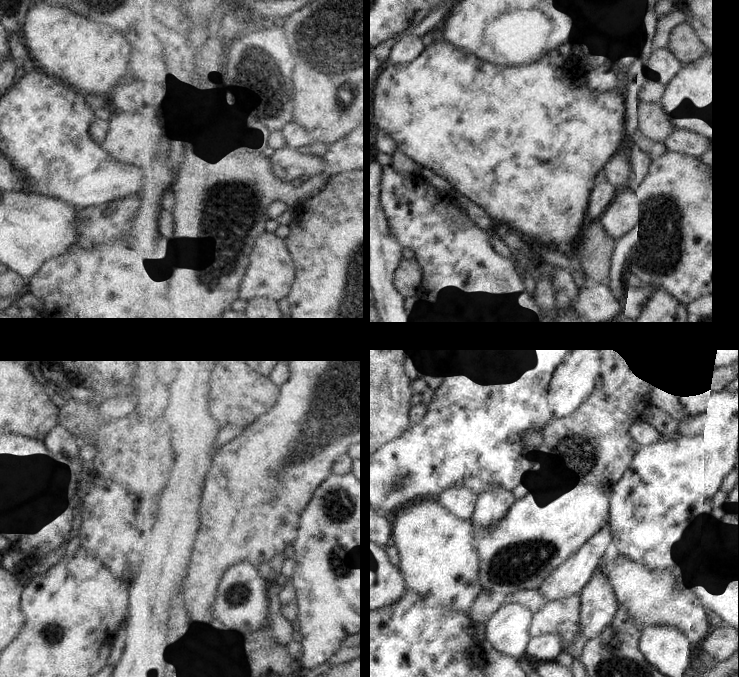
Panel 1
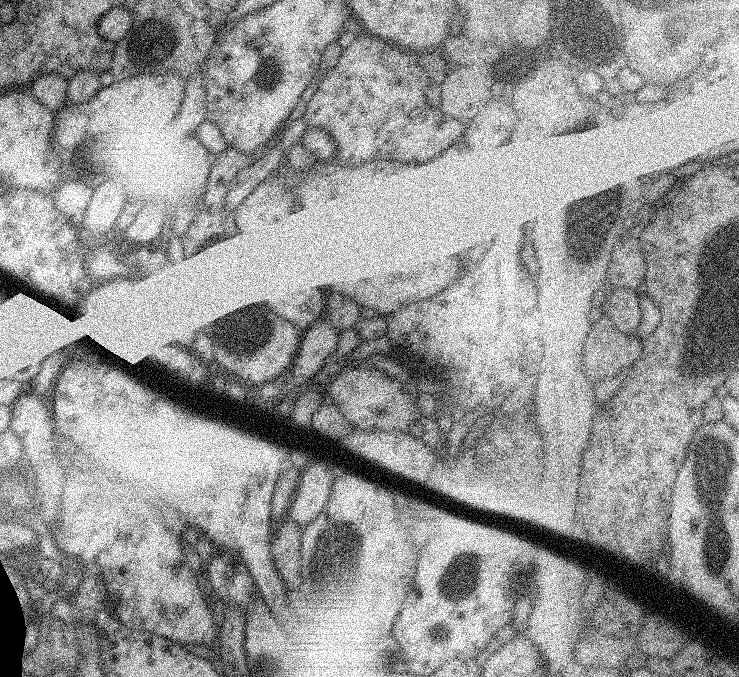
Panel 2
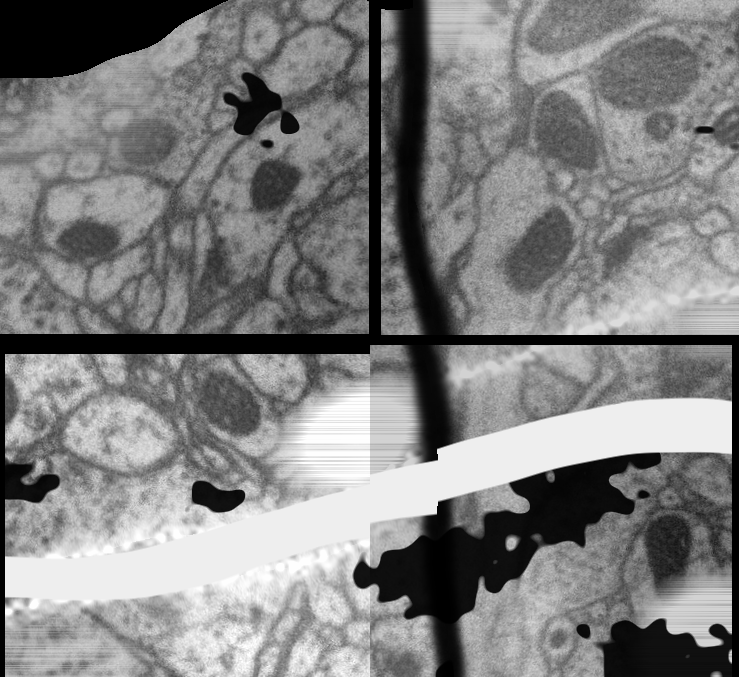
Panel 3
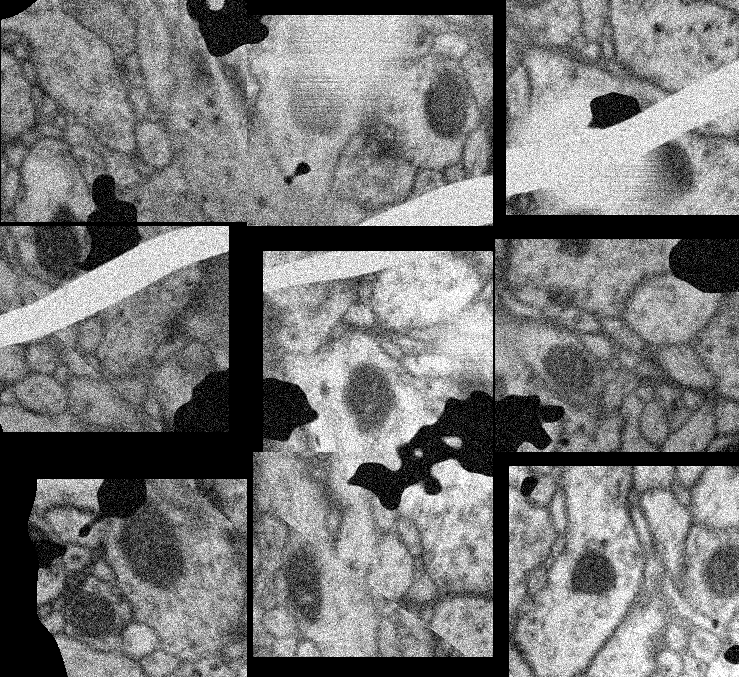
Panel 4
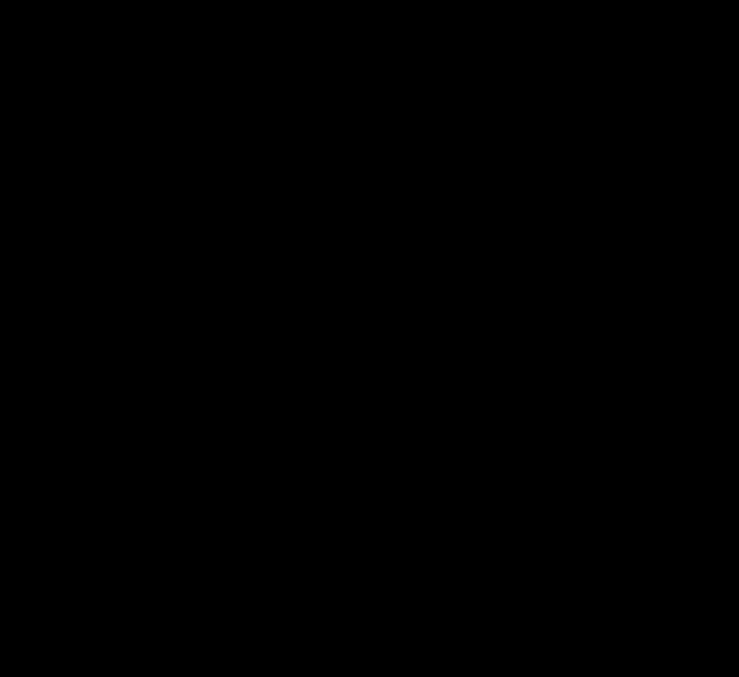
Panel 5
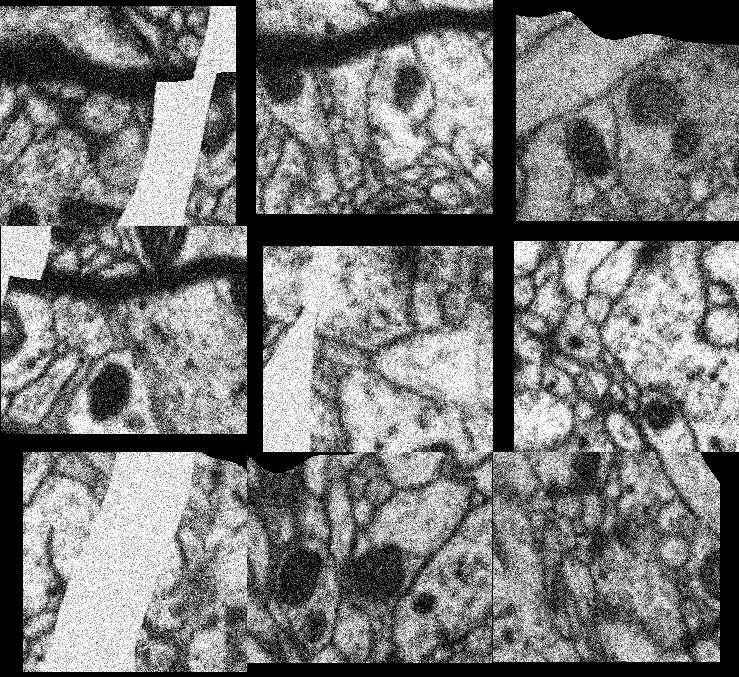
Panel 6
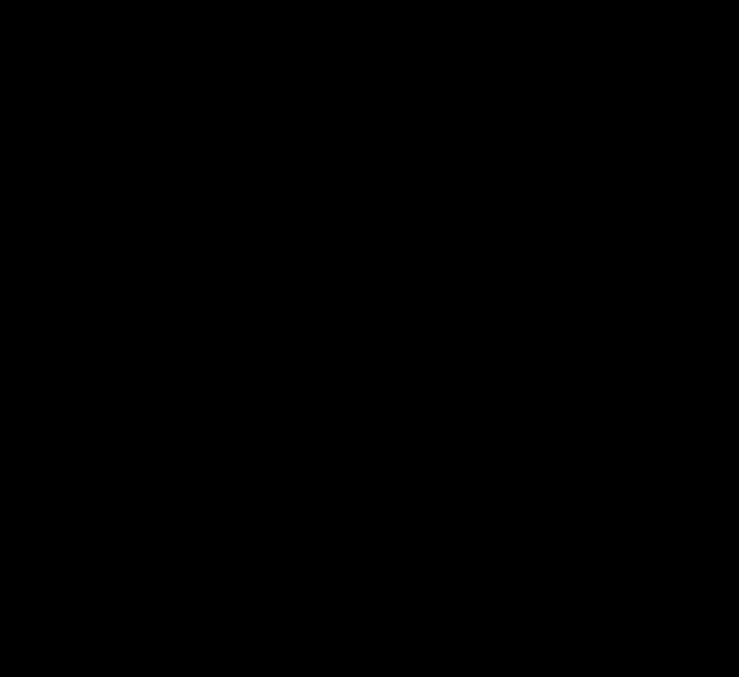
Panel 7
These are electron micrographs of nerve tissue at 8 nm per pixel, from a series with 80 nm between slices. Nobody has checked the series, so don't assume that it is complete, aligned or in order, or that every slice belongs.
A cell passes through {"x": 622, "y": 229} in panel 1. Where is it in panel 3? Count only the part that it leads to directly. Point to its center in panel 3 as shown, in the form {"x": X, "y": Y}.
{"x": 304, "y": 654}

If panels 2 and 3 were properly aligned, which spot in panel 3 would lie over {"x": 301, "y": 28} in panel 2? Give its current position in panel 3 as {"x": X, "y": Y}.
{"x": 319, "y": 143}

